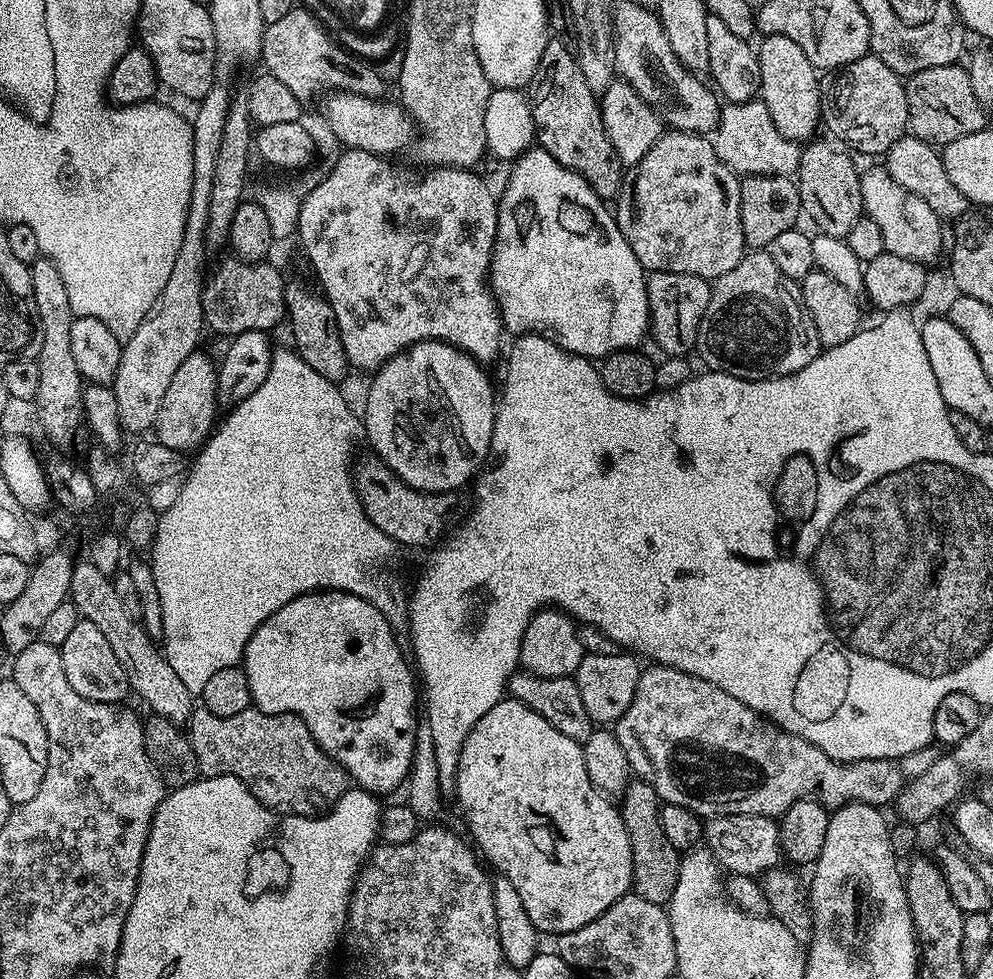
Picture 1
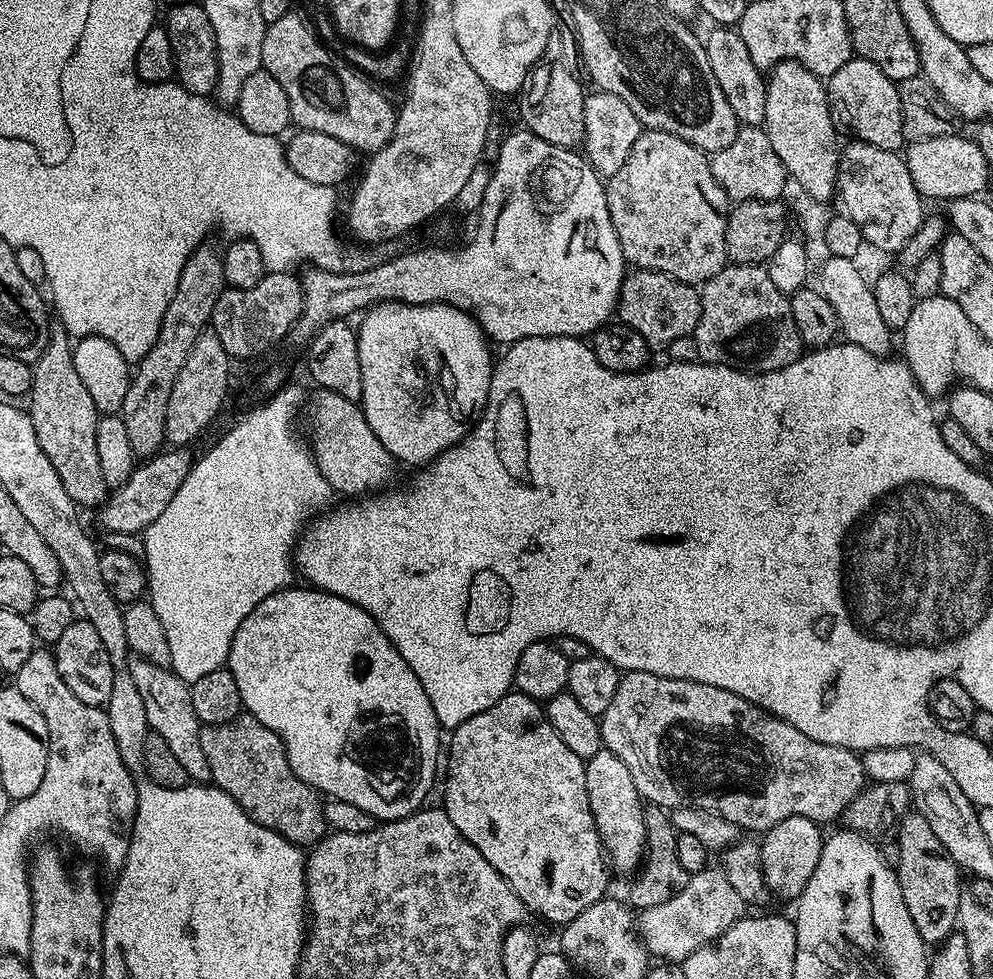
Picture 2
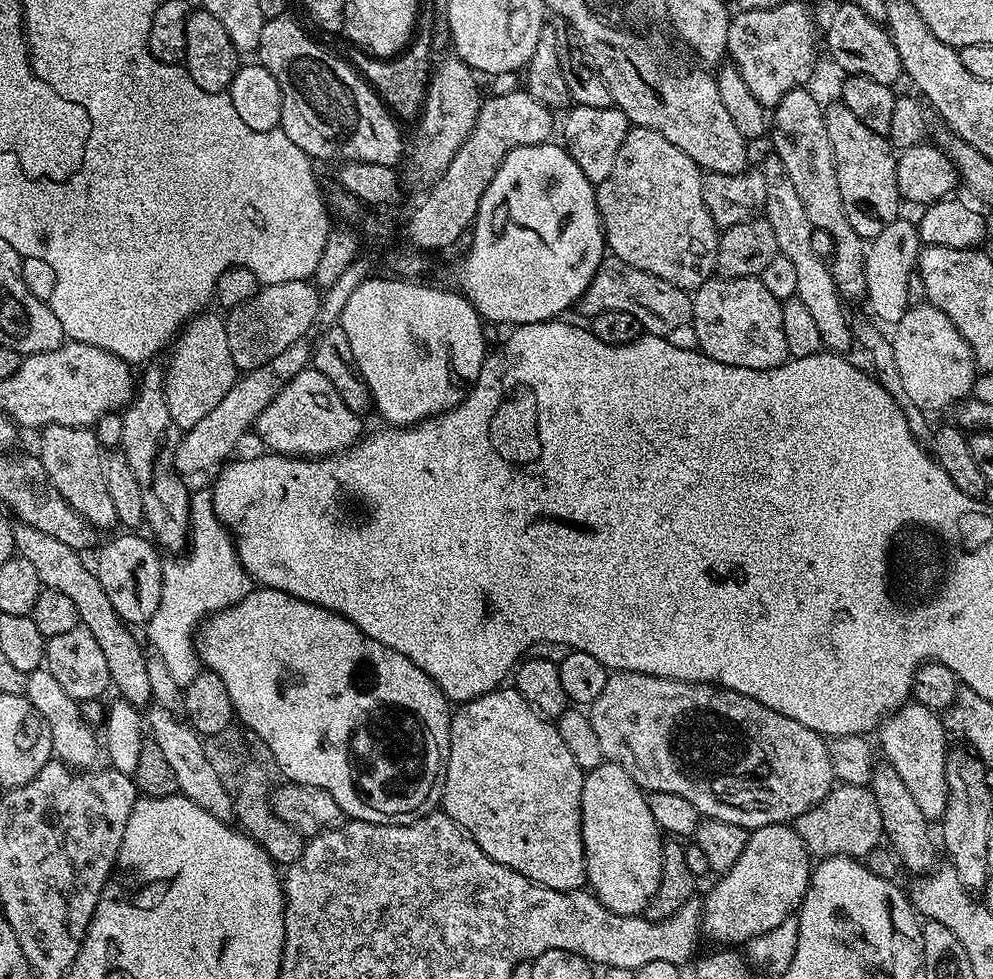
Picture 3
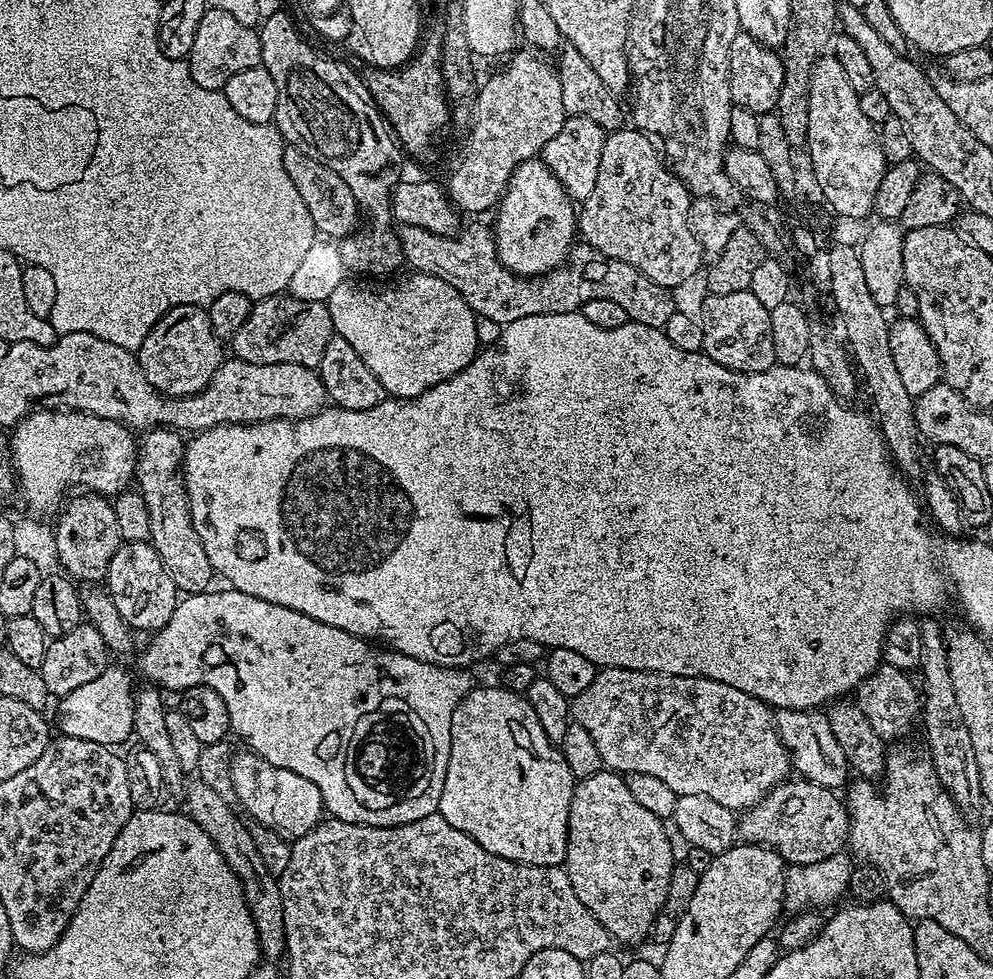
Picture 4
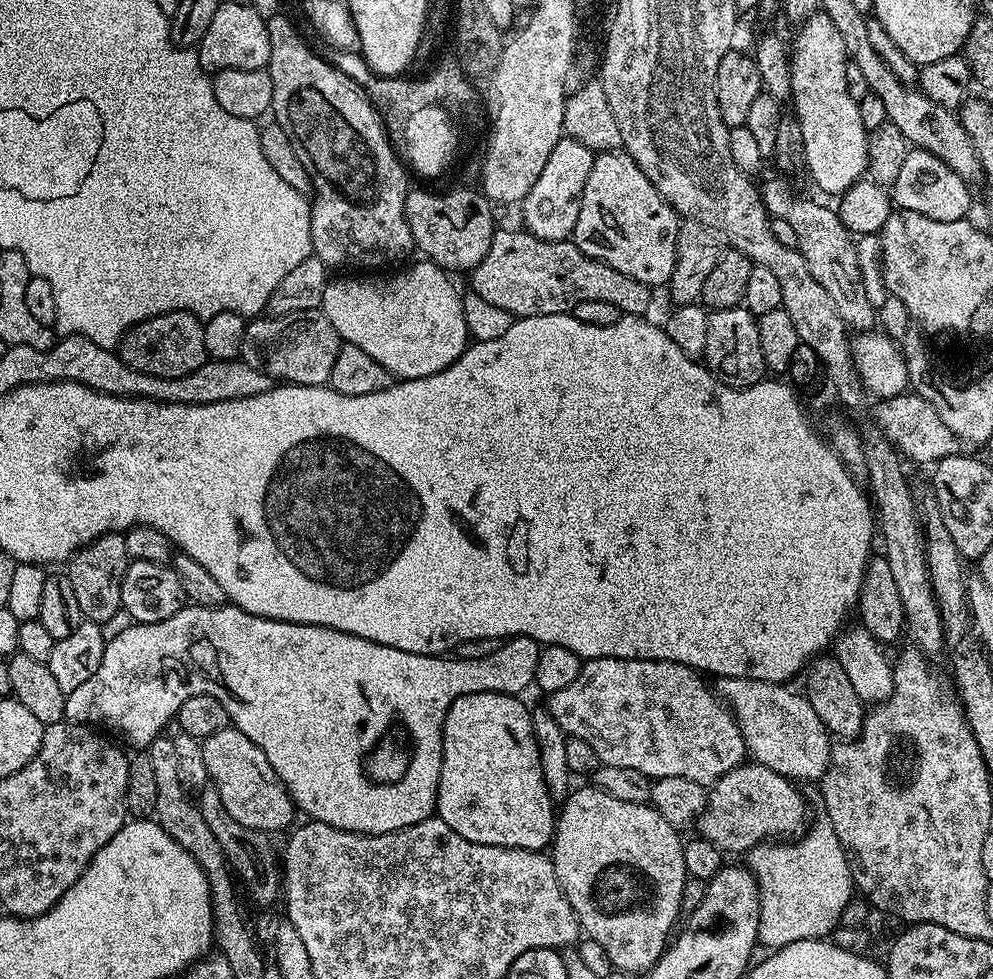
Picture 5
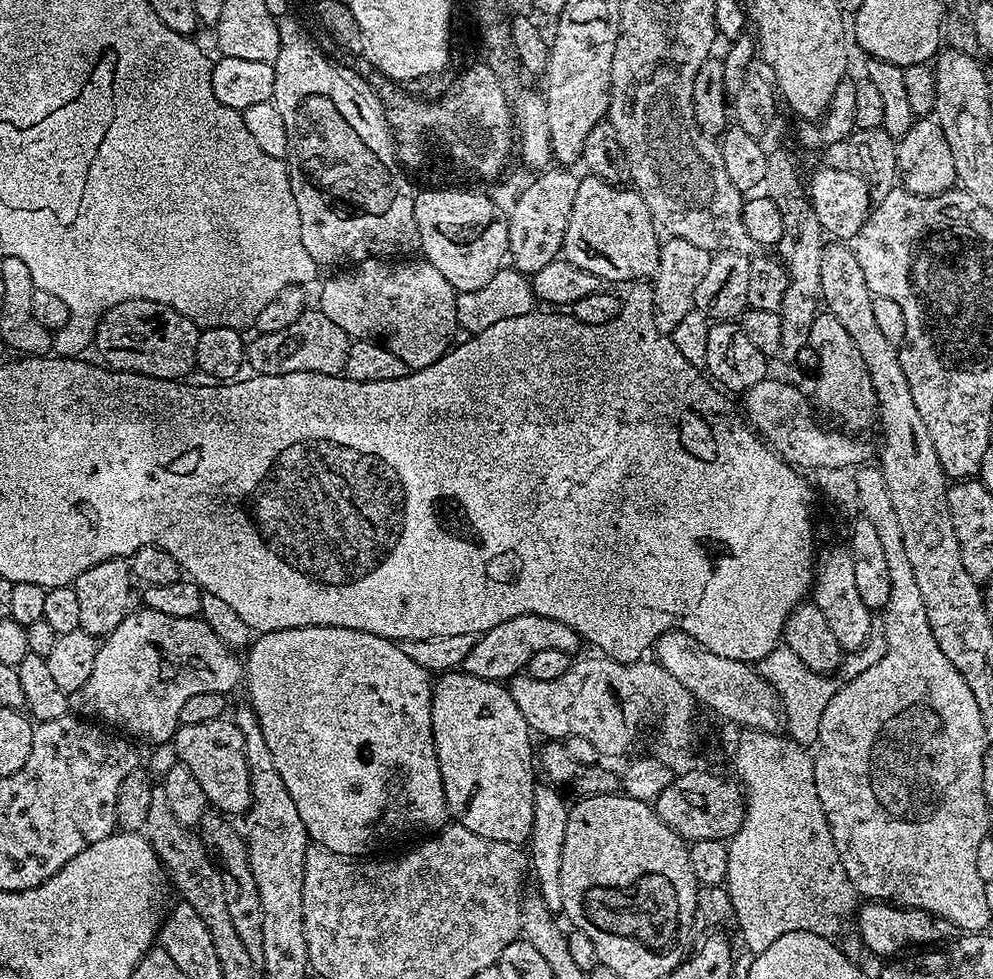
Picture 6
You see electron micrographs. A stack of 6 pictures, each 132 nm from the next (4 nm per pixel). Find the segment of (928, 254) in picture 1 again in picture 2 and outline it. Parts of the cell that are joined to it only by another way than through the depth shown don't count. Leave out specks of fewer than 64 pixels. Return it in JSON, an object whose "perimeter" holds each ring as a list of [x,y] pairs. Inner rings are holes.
{"perimeter":[[[852,140],[848,145],[843,145],[840,154],[840,172],[836,176],[836,183],[838,200],[844,203],[843,211],[853,220],[854,225],[858,226],[865,245],[873,244],[880,252],[898,254],[902,246],[906,246],[906,242],[914,238],[918,226],[922,226],[926,215],[925,201],[914,186],[914,178],[910,178],[908,164],[900,152],[878,150],[878,146],[870,146],[861,140]]]}

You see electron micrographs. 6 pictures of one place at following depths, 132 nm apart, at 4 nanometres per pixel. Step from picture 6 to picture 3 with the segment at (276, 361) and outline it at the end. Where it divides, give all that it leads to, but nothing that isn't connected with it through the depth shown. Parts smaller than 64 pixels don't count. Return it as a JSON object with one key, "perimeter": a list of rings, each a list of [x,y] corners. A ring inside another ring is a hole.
{"perimeter":[[[295,280],[294,282],[278,282],[266,284],[261,287],[254,298],[242,302],[237,308],[227,313],[224,325],[226,326],[226,339],[230,342],[230,358],[234,358],[237,369],[241,373],[248,373],[264,364],[270,363],[287,347],[294,346],[305,339],[311,328],[317,327],[316,315],[320,309],[321,293],[315,283],[308,280]]]}

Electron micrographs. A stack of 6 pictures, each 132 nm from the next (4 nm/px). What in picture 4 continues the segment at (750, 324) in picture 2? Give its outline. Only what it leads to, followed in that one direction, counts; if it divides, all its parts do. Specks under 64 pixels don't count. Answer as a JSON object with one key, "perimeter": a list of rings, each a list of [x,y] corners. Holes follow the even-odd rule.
{"perimeter":[[[750,291],[738,294],[708,294],[705,295],[704,305],[698,311],[698,319],[702,326],[702,349],[718,366],[726,366],[735,372],[765,372],[776,364],[774,354],[774,334],[770,330],[770,310],[754,298]]]}

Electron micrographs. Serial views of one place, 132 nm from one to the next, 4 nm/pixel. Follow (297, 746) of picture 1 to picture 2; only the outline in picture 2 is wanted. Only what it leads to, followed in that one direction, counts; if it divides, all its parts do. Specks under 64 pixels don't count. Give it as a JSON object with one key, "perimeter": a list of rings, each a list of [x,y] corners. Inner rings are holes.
{"perimeter":[[[241,714],[230,722],[201,727],[200,741],[202,754],[206,754],[206,762],[210,766],[211,783],[226,794],[230,794],[251,820],[266,826],[266,830],[274,830],[282,834],[282,838],[301,846],[315,846],[324,839],[329,826],[324,817],[321,793],[306,782],[302,782],[302,778],[298,778],[294,770],[290,770],[282,738],[278,738],[278,734],[270,730],[270,726],[262,726],[258,718]]]}

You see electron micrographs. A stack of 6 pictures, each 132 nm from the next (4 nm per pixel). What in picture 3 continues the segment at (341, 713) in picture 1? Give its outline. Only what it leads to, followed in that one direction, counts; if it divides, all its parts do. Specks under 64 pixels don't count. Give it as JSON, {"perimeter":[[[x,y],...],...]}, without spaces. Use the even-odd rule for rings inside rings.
{"perimeter":[[[256,586],[237,604],[215,612],[200,625],[196,636],[196,655],[207,671],[218,674],[218,678],[226,682],[235,719],[243,727],[254,730],[254,734],[258,734],[258,738],[262,738],[262,742],[270,746],[270,754],[274,754],[279,775],[285,781],[326,790],[326,794],[330,794],[330,798],[338,802],[348,820],[365,820],[371,824],[409,824],[437,811],[444,794],[444,780],[448,777],[453,709],[444,691],[425,672],[418,670],[418,666],[414,666],[414,662],[410,662],[406,654],[398,654],[398,650],[382,646],[382,642],[374,642],[374,638],[362,634],[362,630],[358,630],[354,622],[350,622],[345,616],[339,616],[337,612],[311,604],[302,598],[294,598],[282,590]]]}

